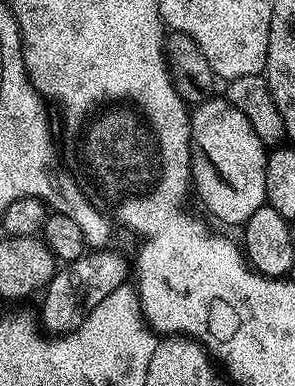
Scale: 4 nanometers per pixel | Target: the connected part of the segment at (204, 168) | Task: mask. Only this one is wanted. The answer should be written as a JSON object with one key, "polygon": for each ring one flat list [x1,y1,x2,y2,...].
{"polygon":[[225,98,204,100,190,113,191,118,191,178,203,204,223,224,242,226,253,210,264,207,265,146,253,134,249,118,241,114]]}

